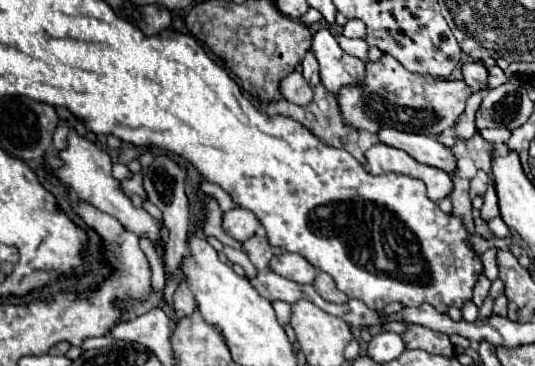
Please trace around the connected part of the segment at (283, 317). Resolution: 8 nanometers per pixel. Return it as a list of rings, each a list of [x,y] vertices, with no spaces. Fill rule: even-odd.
[[[275,300],[273,304],[273,310],[275,310],[275,314],[277,314],[277,320],[285,326],[287,322],[289,322],[289,314],[291,314],[291,304],[287,304],[287,302],[281,302],[281,300]]]

